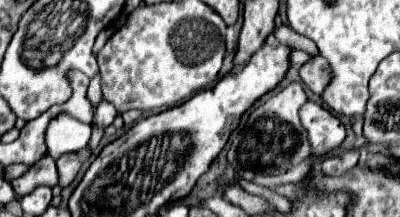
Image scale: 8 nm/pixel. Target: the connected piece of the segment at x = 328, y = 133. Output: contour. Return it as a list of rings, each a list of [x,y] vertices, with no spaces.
[[[308,101],[300,109],[300,119],[302,125],[308,129],[312,155],[322,155],[338,147],[346,137],[346,129],[338,119],[338,115],[334,115],[330,109],[326,109],[320,103]]]

